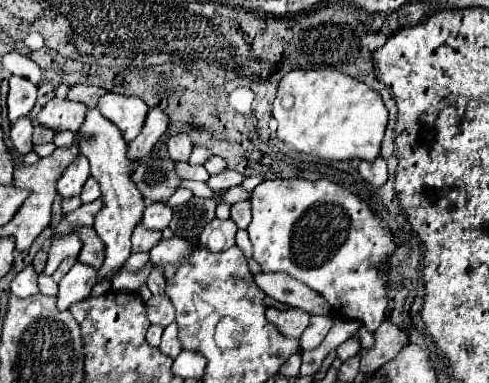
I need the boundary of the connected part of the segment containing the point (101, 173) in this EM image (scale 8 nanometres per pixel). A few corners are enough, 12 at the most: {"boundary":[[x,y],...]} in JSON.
{"boundary":[[87,110],[81,154],[101,184],[93,228],[105,242],[99,280],[129,258],[145,202],[137,162],[101,112]]}

